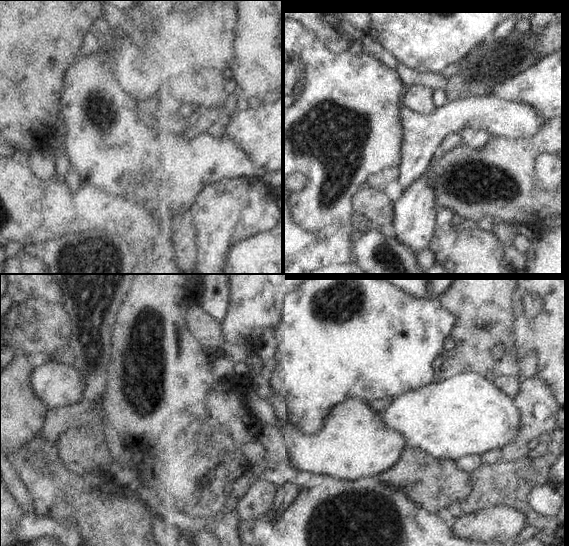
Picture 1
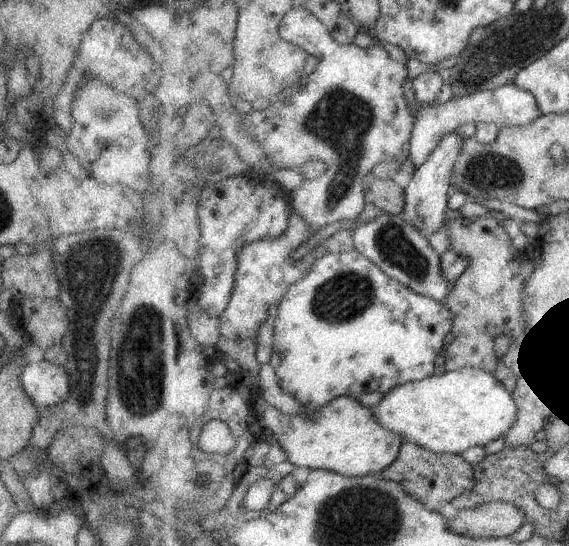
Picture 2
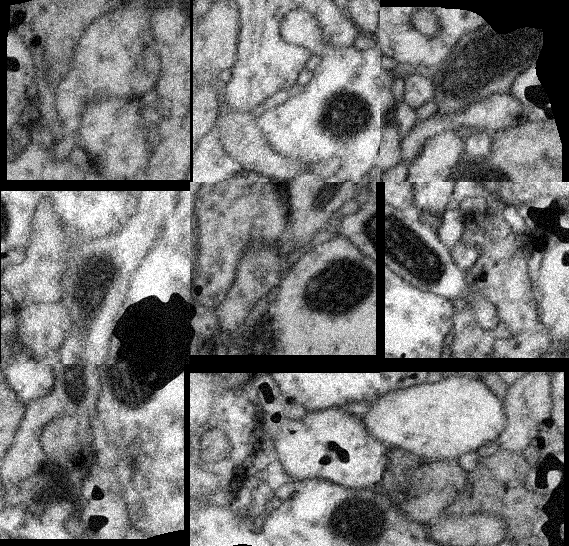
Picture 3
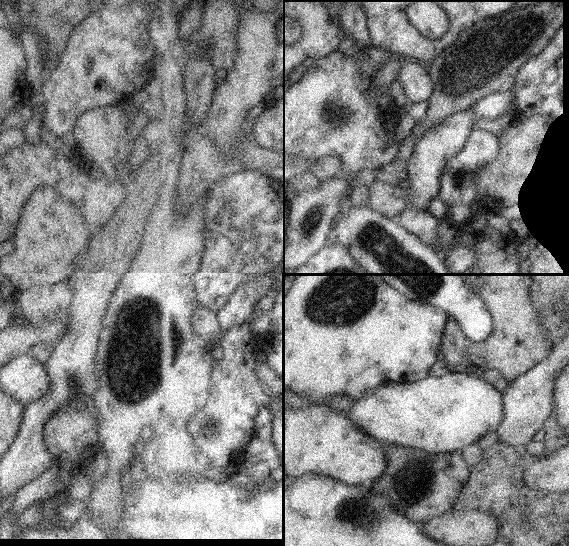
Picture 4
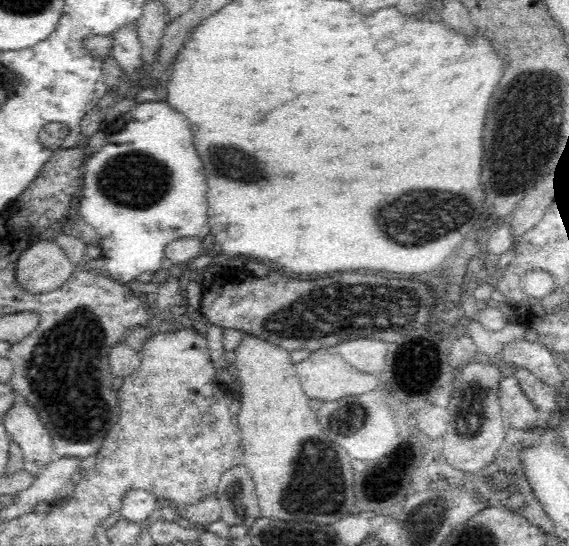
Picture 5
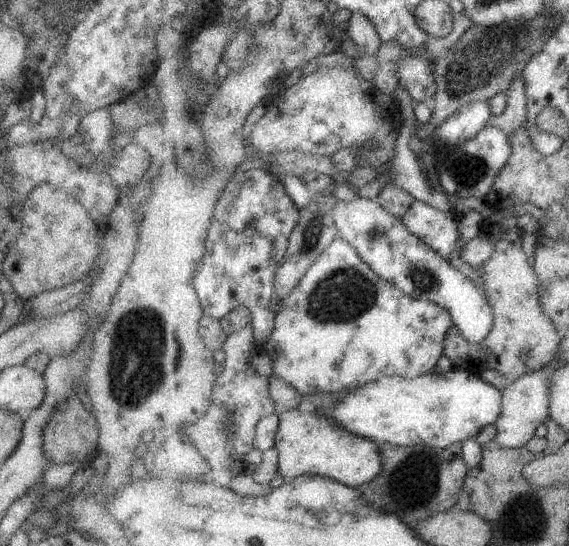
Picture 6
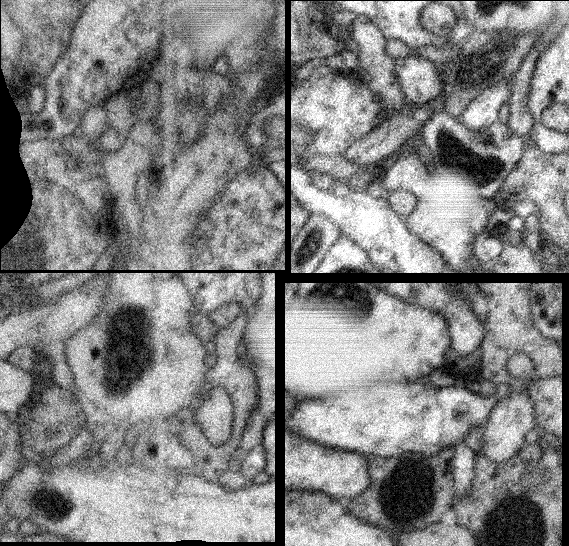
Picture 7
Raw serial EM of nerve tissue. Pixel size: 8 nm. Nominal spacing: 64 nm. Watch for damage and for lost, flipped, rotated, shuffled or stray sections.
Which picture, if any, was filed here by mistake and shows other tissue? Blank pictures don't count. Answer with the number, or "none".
5

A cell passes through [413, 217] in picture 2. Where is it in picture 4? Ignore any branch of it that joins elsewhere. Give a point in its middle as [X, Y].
[441, 143]

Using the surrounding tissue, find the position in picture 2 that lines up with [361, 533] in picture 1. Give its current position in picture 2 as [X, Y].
[366, 527]

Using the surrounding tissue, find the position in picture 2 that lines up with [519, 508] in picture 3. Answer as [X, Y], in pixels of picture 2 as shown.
[525, 500]

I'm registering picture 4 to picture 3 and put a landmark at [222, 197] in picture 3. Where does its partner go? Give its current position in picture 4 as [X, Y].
[224, 207]

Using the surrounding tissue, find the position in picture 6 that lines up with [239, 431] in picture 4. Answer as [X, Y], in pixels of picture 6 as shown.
[242, 439]

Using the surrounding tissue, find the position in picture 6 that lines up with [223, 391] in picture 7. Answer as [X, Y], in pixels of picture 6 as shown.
[233, 396]

